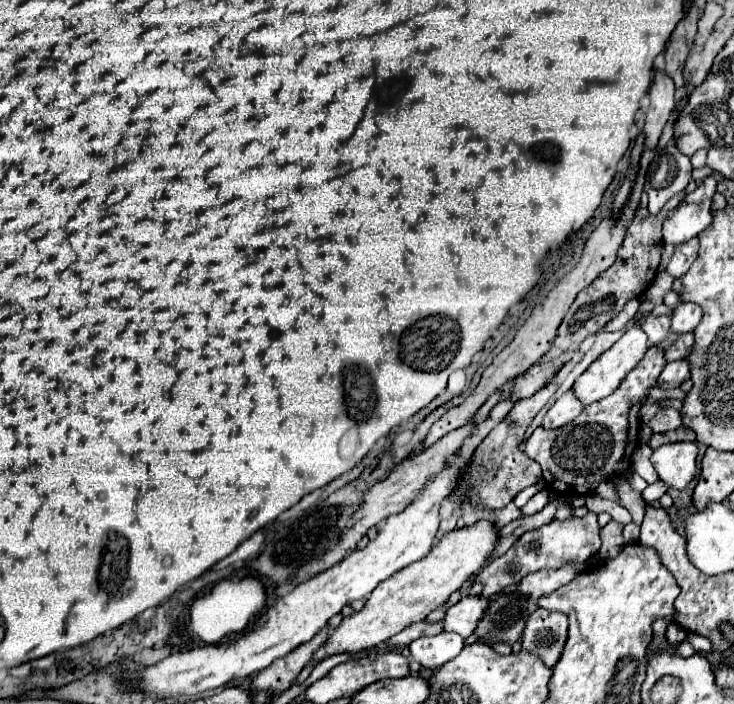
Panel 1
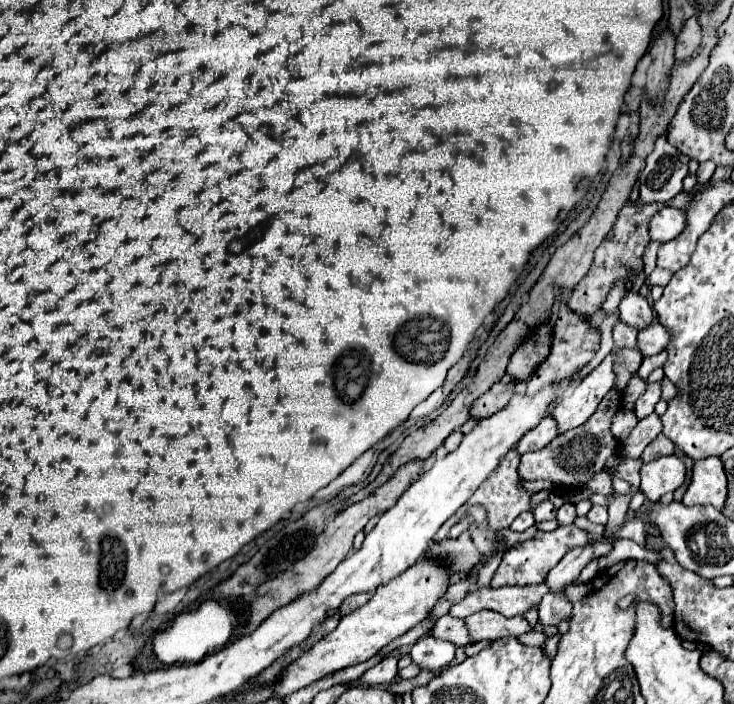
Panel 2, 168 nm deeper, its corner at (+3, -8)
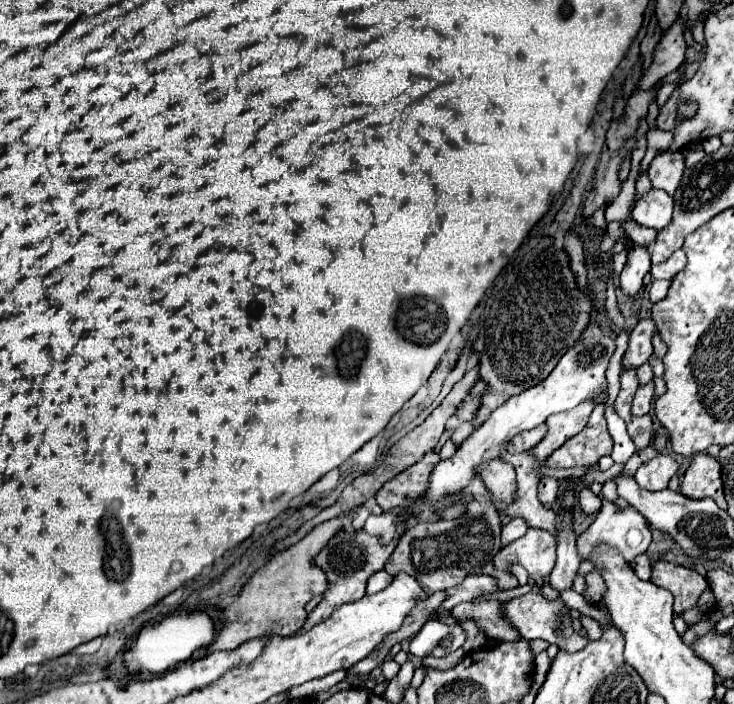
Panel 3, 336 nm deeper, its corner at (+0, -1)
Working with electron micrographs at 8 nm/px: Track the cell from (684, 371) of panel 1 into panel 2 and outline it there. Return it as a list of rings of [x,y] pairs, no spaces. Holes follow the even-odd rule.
[[[647,382],[645,392],[637,398],[635,402],[635,416],[637,420],[643,420],[645,416],[649,416],[655,408],[655,404],[661,398],[661,382]]]

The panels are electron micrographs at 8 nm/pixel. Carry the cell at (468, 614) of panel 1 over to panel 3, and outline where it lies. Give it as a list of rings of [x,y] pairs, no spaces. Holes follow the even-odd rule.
[[[530,591],[530,593],[522,595],[522,597],[514,597],[514,599],[506,601],[506,603],[502,603],[502,617],[524,639],[544,639],[548,643],[556,643],[564,651],[578,651],[578,649],[582,649],[588,643],[588,639],[584,635],[578,635],[576,631],[572,631],[568,607],[564,605],[562,599],[548,601],[540,593],[532,593]]]

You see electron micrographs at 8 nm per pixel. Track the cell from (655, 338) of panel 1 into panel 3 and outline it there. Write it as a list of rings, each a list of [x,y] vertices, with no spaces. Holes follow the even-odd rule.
[[[634,245],[630,249],[630,253],[628,253],[626,267],[620,273],[620,289],[622,289],[622,293],[626,297],[630,297],[630,299],[636,299],[636,295],[644,287],[642,279],[644,279],[644,275],[648,271],[650,271],[650,253],[648,253],[648,249]]]

